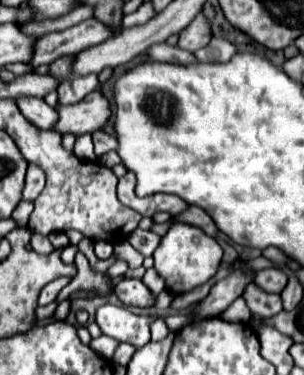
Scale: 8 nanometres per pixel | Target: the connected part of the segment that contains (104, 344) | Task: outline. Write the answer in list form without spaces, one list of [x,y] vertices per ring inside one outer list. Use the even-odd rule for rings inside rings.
[[[102,335],[98,339],[92,339],[92,343],[90,343],[90,347],[104,359],[112,359],[112,353],[114,353],[116,345],[118,345],[118,341],[110,341],[110,337],[106,337],[106,335]]]

